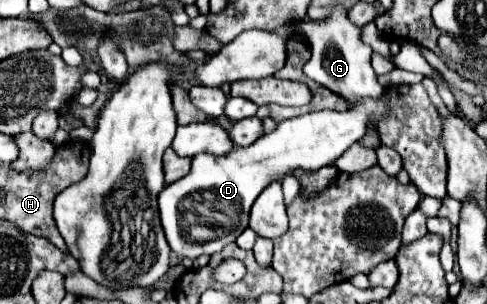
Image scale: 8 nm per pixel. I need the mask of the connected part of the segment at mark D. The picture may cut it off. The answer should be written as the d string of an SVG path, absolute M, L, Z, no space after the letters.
M387 93L377 101L363 99L343 113L317 111L281 121L273 133L263 135L251 147L235 147L235 151L223 157L209 153L195 155L189 173L159 193L161 223L171 251L189 259L221 251L249 227L251 205L273 179L281 179L295 167L319 169L333 165L345 149L367 133L369 125L381 121L385 109Z

